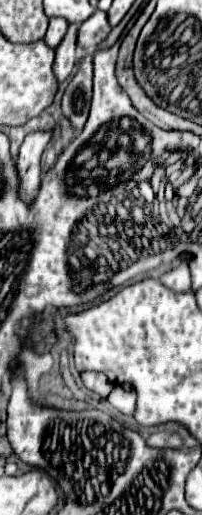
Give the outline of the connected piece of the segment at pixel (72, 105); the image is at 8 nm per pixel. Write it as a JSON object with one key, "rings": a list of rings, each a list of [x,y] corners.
{"rings":[[[92,55],[80,59],[76,75],[70,79],[62,97],[62,113],[68,117],[76,131],[82,131],[92,99]]]}

